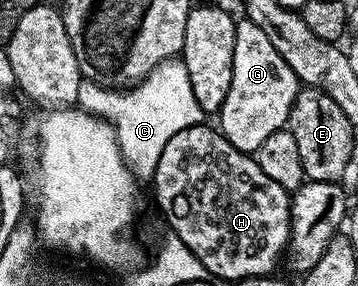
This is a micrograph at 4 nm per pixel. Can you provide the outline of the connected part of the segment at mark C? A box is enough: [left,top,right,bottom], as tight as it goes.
[77,59,203,179]

